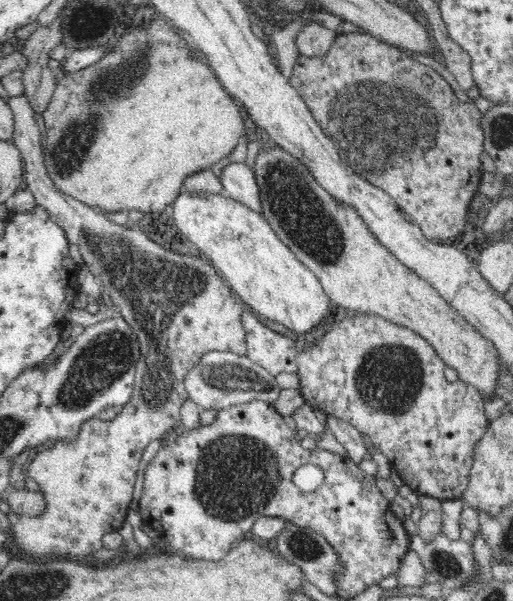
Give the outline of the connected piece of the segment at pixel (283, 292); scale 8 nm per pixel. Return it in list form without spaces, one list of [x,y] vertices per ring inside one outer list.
[[[185,189],[181,190],[171,206],[172,218],[180,232],[199,248],[200,255],[213,266],[238,300],[255,315],[265,320],[273,320],[297,334],[307,334],[321,322],[329,304],[332,303],[330,298],[315,274],[311,273],[292,250],[284,245],[261,213],[232,200],[225,194],[195,194]]]

